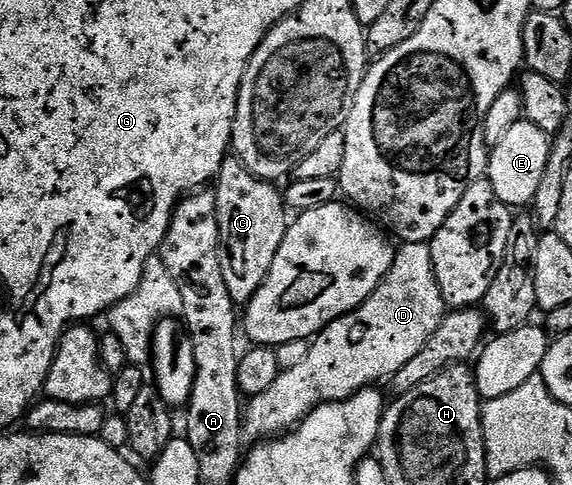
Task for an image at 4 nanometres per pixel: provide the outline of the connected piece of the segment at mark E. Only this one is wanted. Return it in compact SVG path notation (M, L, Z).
M525 120L512 124L508 132L500 139L500 144L489 147L485 177L490 179L492 192L505 206L526 208L536 196L536 187L544 177L544 168L550 155L551 135L545 134L536 124Z

